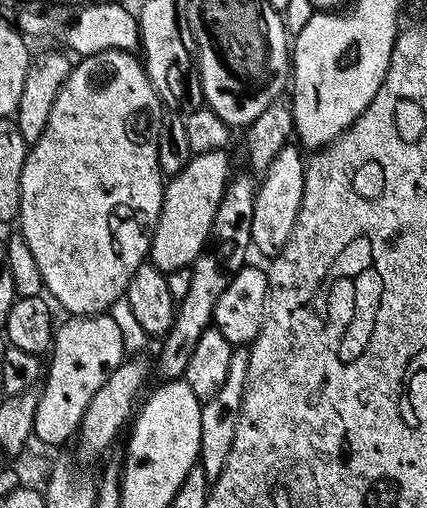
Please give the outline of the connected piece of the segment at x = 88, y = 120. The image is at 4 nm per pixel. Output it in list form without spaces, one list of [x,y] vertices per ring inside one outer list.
[[[122,49],[106,50],[104,53],[77,59],[73,63],[72,73],[66,78],[62,90],[58,90],[58,98],[54,98],[54,110],[50,110],[50,122],[46,122],[42,138],[38,138],[38,142],[29,147],[26,166],[22,170],[22,206],[18,232],[23,236],[26,246],[30,246],[30,250],[34,253],[34,262],[38,262],[44,292],[57,305],[60,303],[68,311],[69,317],[98,316],[107,313],[112,304],[127,293],[130,278],[134,278],[134,270],[138,270],[138,266],[149,259],[152,251],[152,235],[158,226],[166,183],[158,162],[158,130],[162,130],[165,111],[166,105],[158,98],[141,57]]]

